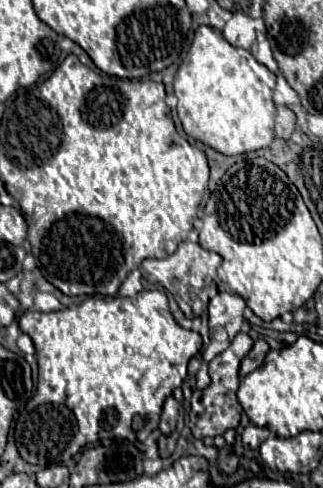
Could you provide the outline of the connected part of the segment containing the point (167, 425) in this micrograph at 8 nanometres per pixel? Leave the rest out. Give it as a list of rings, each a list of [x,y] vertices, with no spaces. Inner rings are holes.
[[[173,396],[168,397],[163,405],[163,413],[161,413],[161,423],[159,429],[163,435],[169,435],[176,428],[179,416],[180,403]]]

